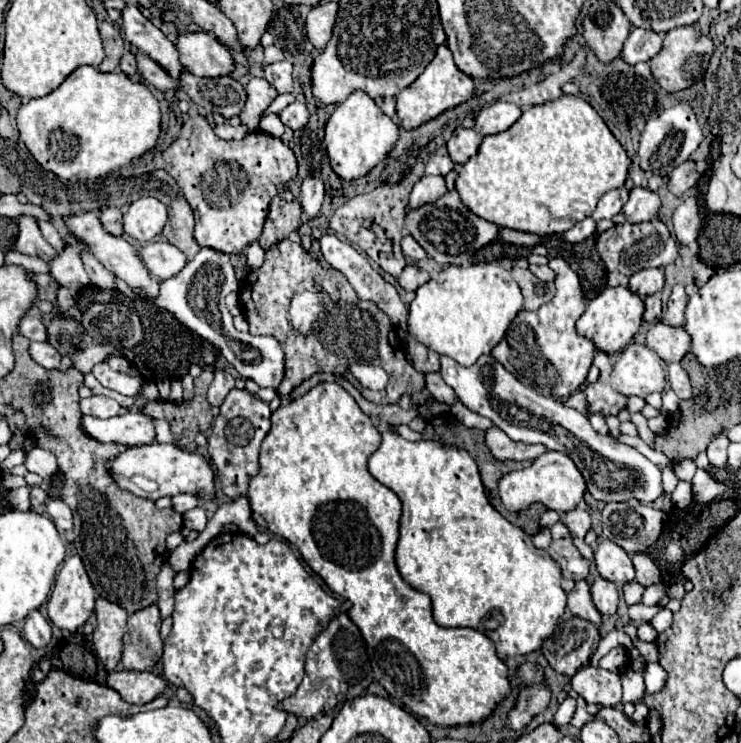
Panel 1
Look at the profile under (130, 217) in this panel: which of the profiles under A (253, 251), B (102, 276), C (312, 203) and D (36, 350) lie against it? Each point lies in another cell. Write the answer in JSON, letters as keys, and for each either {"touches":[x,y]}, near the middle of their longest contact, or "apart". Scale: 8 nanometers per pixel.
{"A":"apart","B":"apart","C":"apart","D":"apart"}

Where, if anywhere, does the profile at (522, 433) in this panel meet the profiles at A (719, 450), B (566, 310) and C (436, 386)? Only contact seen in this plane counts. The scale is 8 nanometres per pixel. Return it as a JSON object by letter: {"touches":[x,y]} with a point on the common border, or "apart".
{"A":"apart","B":{"touches":[522,382]},"C":{"touches":[449,386]}}

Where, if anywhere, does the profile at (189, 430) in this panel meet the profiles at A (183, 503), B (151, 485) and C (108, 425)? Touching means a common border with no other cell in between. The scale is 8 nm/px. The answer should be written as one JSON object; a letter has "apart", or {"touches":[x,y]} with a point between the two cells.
{"A":"apart","B":{"touches":[183,449]},"C":{"touches":[145,413]}}

